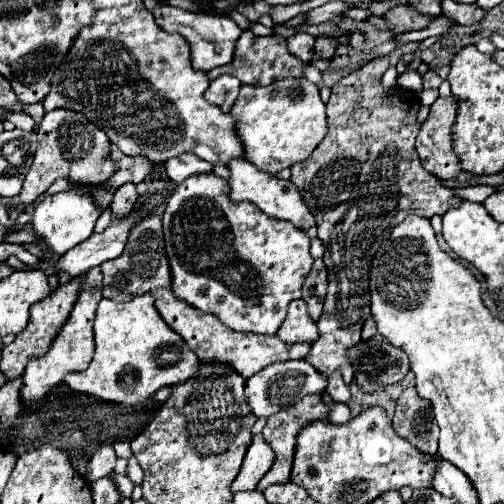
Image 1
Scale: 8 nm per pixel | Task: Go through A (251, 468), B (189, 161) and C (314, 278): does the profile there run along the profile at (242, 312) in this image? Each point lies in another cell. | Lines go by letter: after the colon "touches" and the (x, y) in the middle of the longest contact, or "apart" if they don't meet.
A: apart
B: touches (194, 174)
C: touches (305, 278)

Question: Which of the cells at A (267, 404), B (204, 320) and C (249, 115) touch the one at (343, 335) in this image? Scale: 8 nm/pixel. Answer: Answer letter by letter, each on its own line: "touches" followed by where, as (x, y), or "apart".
A: touches (315, 368)
B: touches (309, 350)
C: touches (318, 143)

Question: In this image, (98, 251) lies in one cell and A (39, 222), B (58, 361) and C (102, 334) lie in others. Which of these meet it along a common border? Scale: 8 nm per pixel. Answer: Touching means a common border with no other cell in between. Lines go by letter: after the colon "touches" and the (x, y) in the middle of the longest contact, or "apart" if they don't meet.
A: touches (77, 244)
B: touches (88, 269)
C: apart

